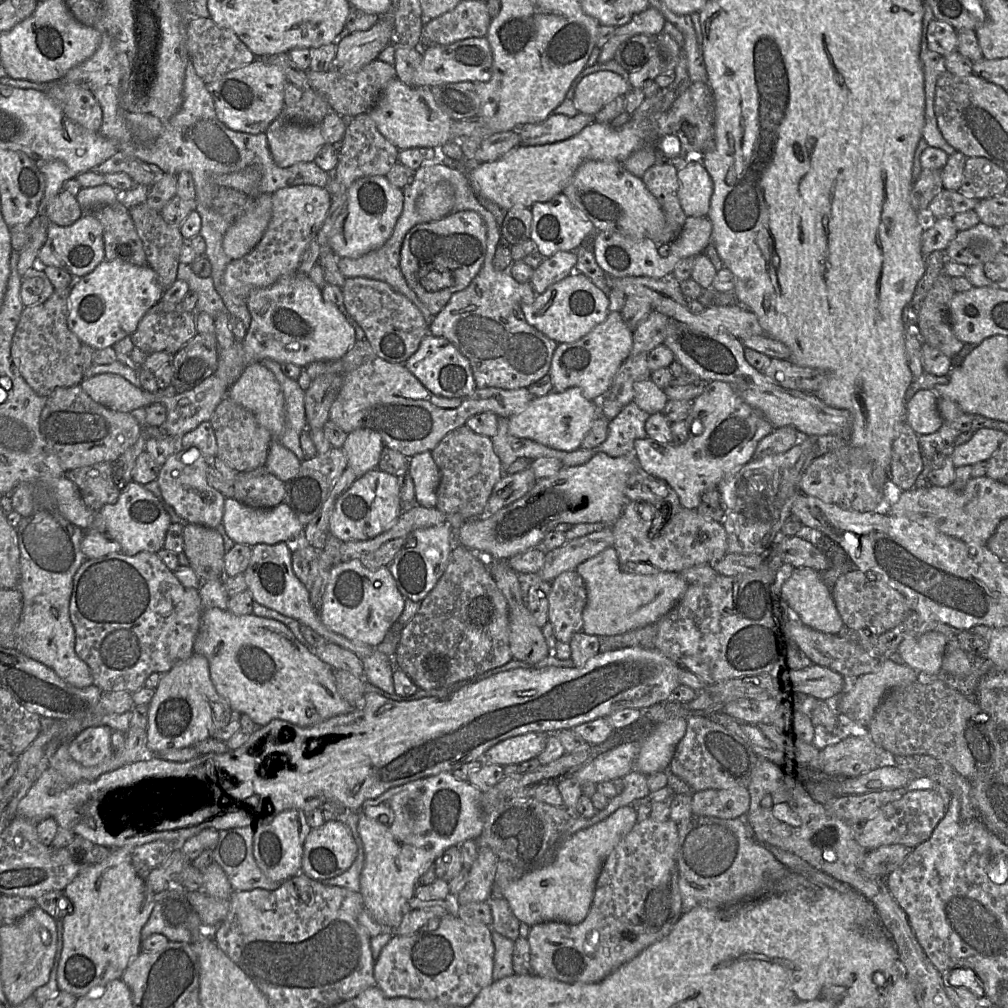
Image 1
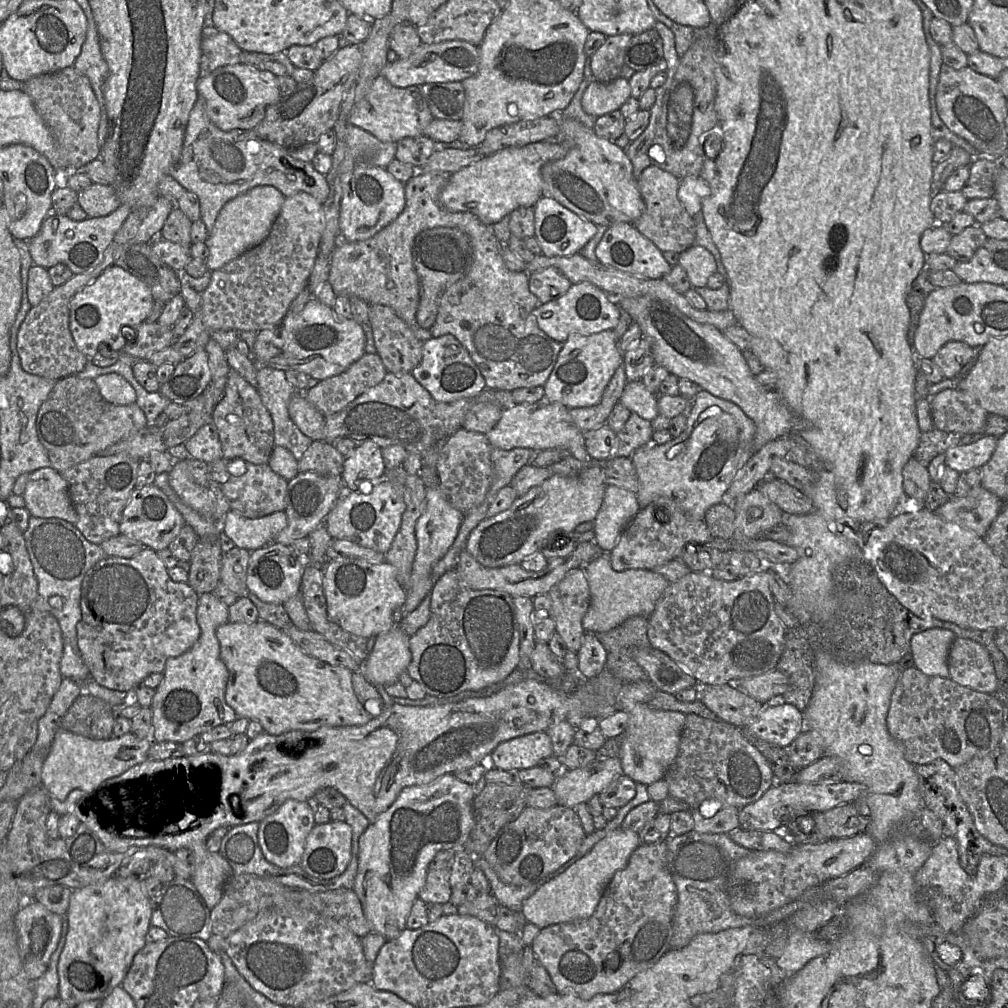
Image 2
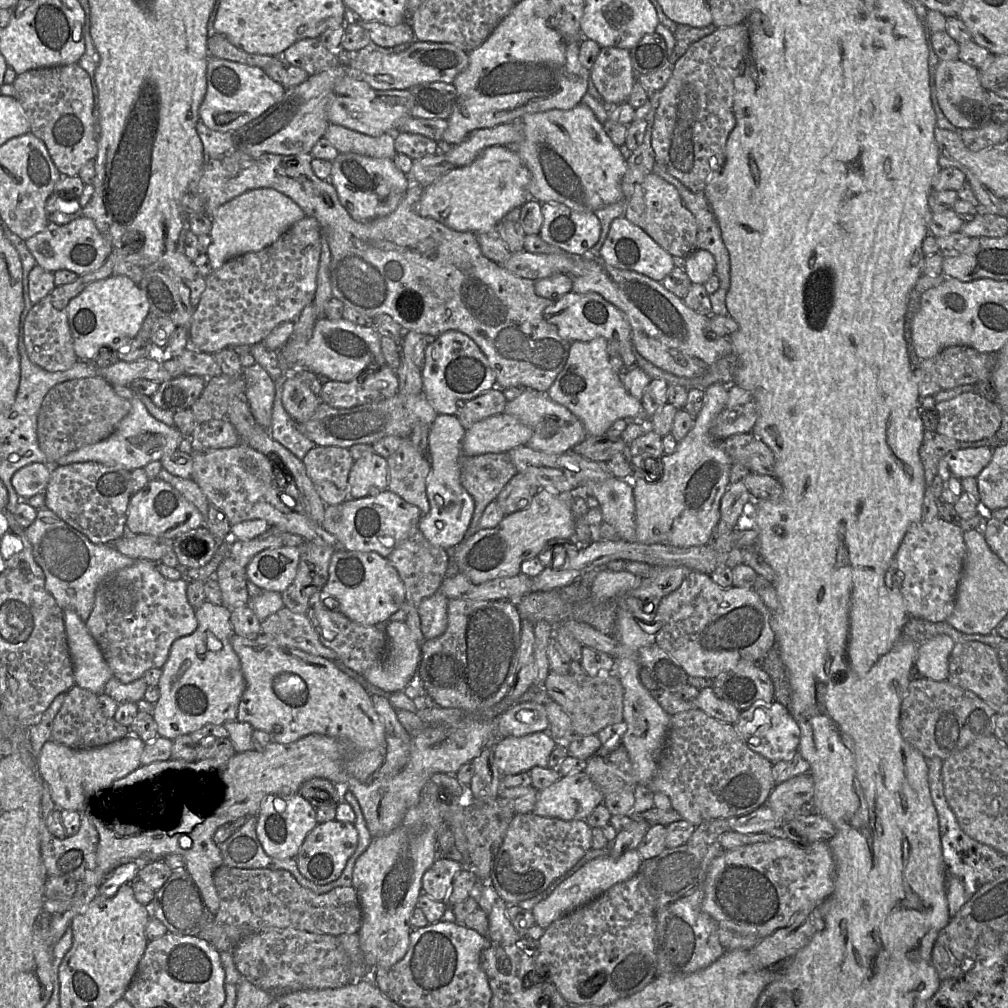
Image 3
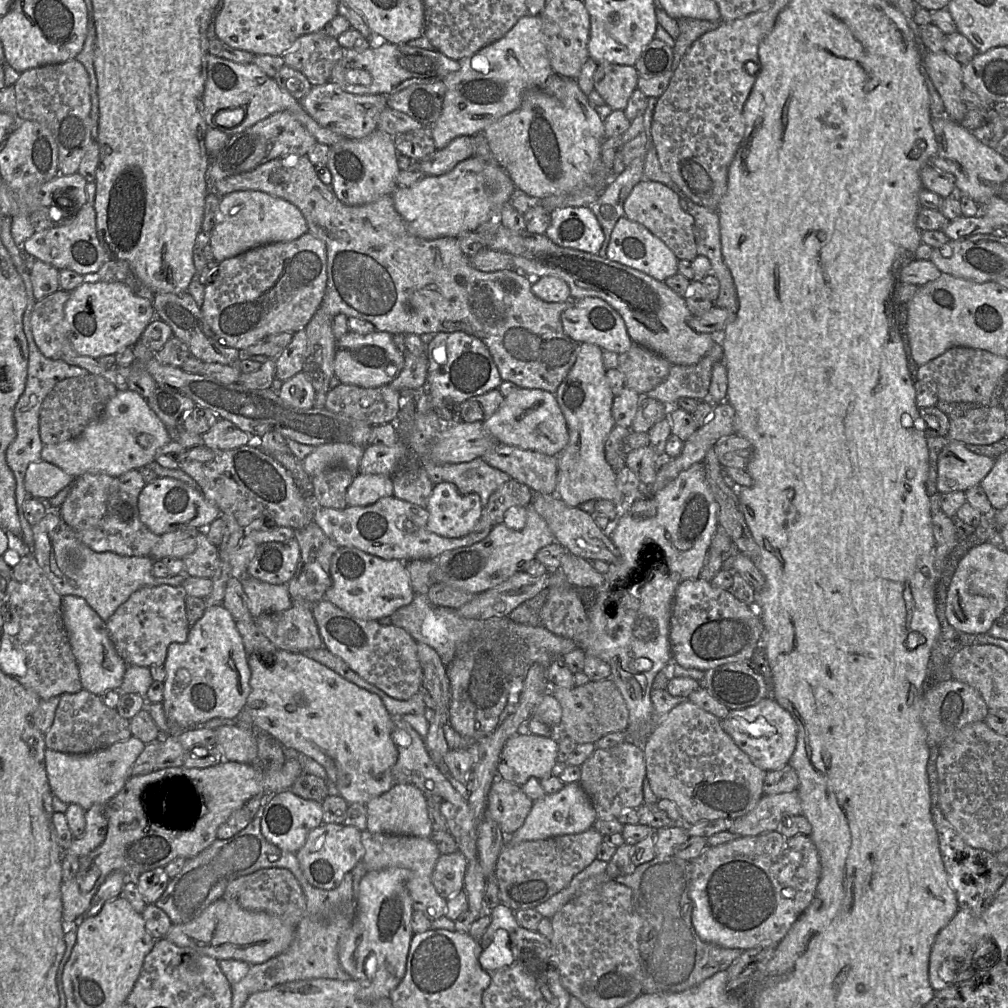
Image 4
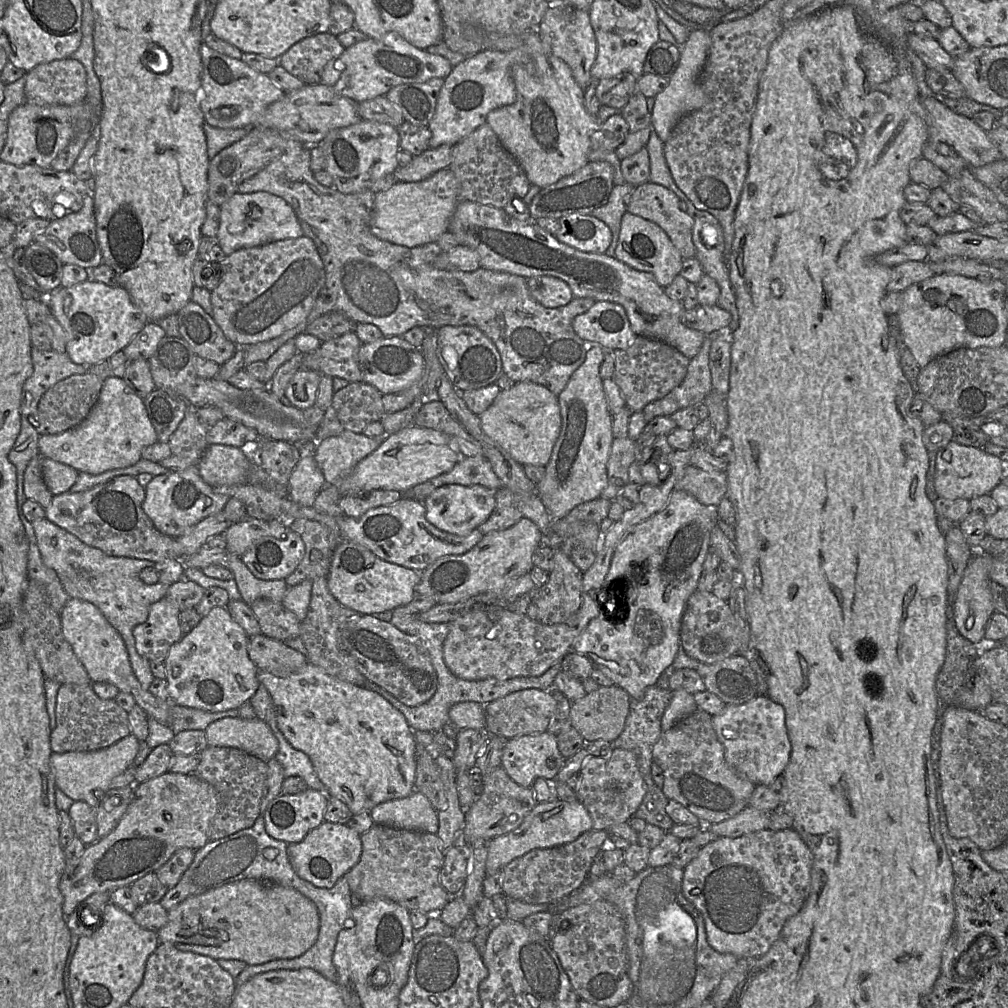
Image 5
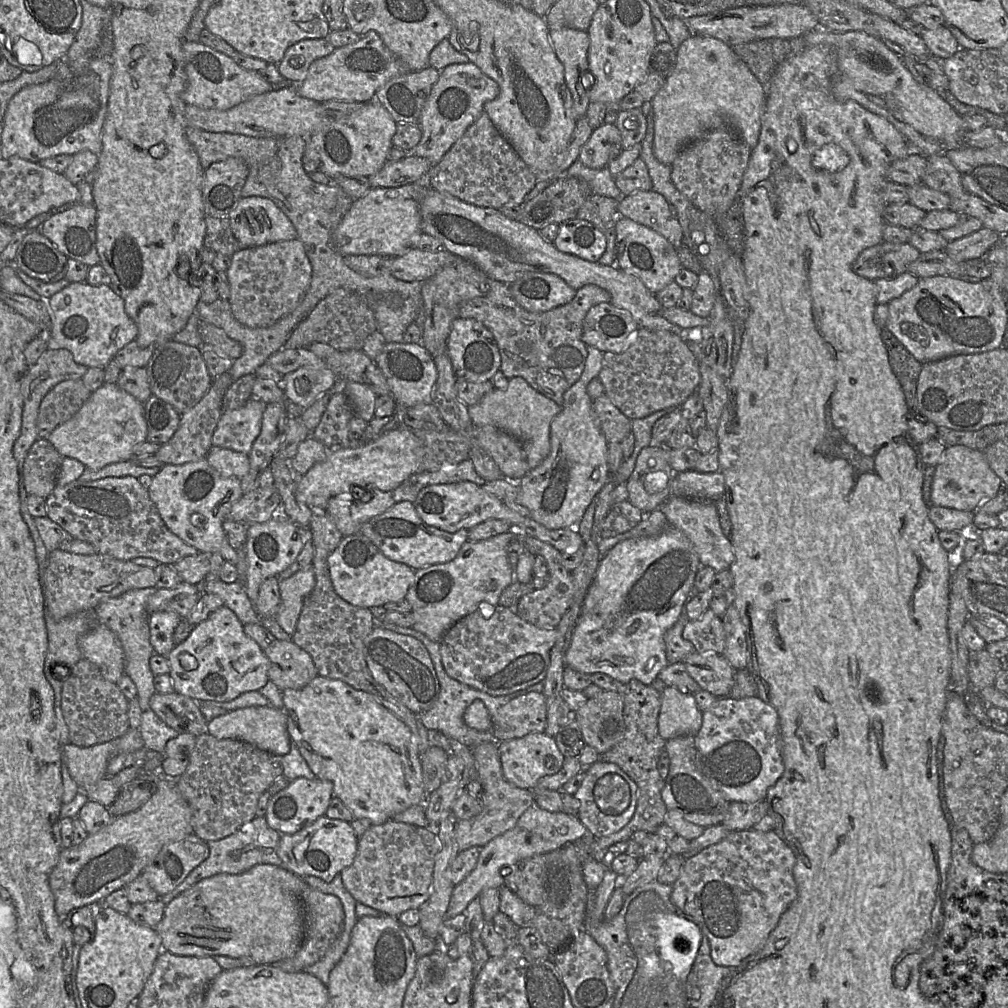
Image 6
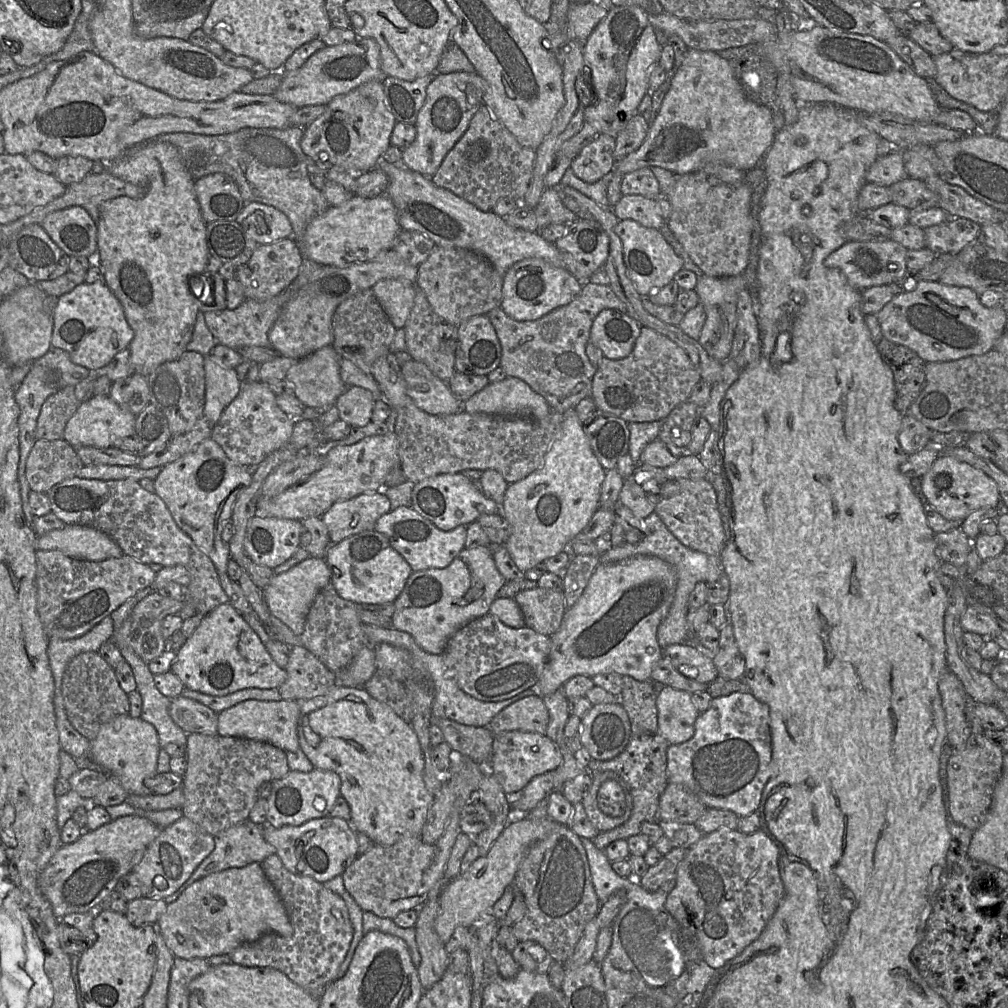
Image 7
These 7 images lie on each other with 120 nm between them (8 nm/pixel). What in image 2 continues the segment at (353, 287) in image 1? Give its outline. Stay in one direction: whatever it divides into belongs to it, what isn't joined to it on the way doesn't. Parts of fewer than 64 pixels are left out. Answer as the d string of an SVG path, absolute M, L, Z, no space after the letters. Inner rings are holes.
M369 305L376 353L393 373L411 373L422 360L424 340L395 311L386 305Z

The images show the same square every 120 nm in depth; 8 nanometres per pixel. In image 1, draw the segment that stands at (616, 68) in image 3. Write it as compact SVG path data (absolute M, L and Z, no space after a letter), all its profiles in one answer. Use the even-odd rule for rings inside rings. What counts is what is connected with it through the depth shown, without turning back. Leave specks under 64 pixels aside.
M649 6L646 10L634 15L632 19L619 27L608 42L601 48L597 63L603 64L613 60L618 47L634 35L646 34L656 36L662 32L666 19L660 11Z

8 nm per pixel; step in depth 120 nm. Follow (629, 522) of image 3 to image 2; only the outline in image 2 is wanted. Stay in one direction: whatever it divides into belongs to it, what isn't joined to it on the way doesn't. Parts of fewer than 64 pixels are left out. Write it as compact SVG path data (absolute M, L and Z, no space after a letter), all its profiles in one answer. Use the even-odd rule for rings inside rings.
M607 485L594 521L595 542L603 552L612 551L622 531L640 509L636 493Z

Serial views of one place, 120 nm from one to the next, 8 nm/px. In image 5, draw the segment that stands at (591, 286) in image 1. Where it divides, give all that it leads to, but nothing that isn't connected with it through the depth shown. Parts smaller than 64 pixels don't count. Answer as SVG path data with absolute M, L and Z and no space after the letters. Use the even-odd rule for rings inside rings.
M596 301L587 312L573 319L572 326L582 340L596 342L605 350L625 350L636 337L623 306L609 301Z

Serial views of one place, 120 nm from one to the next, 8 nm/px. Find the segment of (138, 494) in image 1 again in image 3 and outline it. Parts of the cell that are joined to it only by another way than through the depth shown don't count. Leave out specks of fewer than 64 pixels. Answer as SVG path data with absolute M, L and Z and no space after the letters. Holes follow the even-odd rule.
M157 478L151 479L130 498L126 527L133 534L175 539L180 534L203 525L204 518L199 510L170 484Z

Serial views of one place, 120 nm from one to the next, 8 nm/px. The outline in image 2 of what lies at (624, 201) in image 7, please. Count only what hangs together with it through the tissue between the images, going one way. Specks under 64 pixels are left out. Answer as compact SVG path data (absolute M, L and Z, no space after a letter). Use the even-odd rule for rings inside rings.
M656 165L647 167L638 179L645 210L632 224L662 252L682 253L695 244L696 223L678 198L679 185L680 180L675 175Z

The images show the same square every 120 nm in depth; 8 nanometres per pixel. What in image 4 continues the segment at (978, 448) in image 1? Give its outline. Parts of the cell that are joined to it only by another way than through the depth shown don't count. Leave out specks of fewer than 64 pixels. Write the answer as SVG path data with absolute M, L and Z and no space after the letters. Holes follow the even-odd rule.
M949 440L938 455L937 490L966 491L980 485L994 463L995 459L969 450L964 443Z

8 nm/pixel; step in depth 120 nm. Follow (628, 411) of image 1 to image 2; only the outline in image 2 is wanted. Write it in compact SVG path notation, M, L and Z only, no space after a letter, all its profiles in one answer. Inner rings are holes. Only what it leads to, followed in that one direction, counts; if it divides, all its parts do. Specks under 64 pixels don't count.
M631 412L629 419L617 433L620 445L616 457L631 457L633 452L647 444L652 439L651 421L640 417L637 413Z

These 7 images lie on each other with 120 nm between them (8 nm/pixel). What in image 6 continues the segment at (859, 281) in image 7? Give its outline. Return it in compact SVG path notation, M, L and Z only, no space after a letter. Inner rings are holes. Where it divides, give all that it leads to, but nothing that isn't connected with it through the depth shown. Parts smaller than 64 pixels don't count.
M881 242L865 249L852 264L852 270L871 281L893 278L907 272L908 265L918 259L920 254L909 243Z

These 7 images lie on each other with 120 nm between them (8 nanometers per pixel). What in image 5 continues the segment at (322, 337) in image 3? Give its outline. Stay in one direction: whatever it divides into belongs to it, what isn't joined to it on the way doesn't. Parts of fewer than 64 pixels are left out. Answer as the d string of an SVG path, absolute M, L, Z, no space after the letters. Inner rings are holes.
M384 336L371 343L362 343L358 364L362 382L374 386L382 394L397 393L407 389L415 383L422 382L425 375L425 363L420 349L401 336Z

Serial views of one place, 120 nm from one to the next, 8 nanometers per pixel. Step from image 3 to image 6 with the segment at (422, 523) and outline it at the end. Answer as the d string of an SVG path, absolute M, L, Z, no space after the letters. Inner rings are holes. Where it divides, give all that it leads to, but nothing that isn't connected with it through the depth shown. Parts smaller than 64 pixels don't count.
M470 481L427 486L418 493L414 506L420 518L427 525L450 533L455 533L460 529L469 530L486 520L499 519L511 525L510 531L513 534L519 532L537 537L561 552L572 553L584 547L584 540L576 529L549 529L531 517L524 517L511 510L500 499Z

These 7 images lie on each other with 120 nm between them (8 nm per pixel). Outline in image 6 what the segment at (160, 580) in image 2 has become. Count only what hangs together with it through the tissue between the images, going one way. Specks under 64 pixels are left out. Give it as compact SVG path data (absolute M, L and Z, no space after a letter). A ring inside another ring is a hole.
M159 611L149 616L149 640L155 654L167 656L174 648L173 633L181 617L175 612Z

